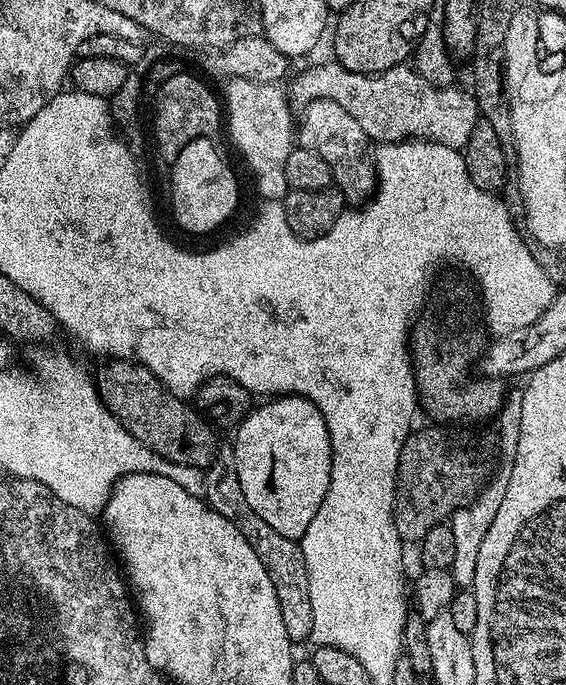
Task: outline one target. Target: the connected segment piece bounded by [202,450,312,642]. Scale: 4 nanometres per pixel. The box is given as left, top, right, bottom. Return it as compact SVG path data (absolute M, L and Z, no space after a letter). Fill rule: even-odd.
M224 450L208 465L204 472L205 504L211 506L222 518L234 522L238 530L254 546L254 554L262 562L266 574L270 574L270 582L274 582L274 594L278 594L278 610L282 610L282 622L286 626L286 634L294 642L307 641L312 634L312 615L310 614L310 582L306 578L306 562L302 558L299 543L290 538L282 538L278 530L273 530L250 506L246 506L246 498L242 494L242 486L238 482L238 470L231 451Z

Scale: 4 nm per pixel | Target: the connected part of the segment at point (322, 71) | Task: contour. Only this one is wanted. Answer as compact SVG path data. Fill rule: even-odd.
M329 62L308 68L296 80L296 96L300 102L329 100L336 102L366 130L369 141L433 140L442 146L462 150L470 142L470 130L481 119L475 95L457 86L437 86L426 82L415 67L407 63L373 76L348 72L340 64Z

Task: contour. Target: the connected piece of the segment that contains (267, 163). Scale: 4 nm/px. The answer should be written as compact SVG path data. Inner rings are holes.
M245 80L227 81L228 104L226 100L226 132L232 135L238 151L244 155L252 176L256 179L256 188L265 196L265 201L280 202L290 191L286 182L286 158L290 158L294 147L294 114L288 110L288 100L284 97L283 87L262 82L246 82Z

